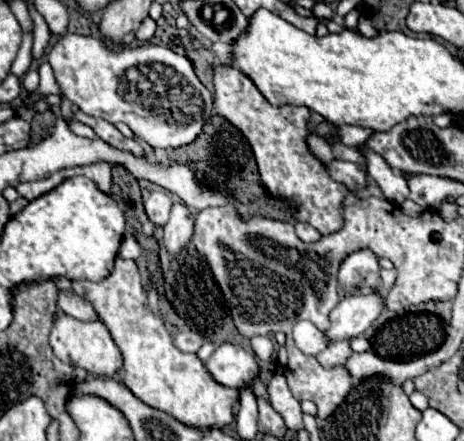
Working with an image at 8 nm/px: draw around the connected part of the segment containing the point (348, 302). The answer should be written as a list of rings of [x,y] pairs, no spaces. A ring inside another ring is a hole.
[[[378,289],[372,291],[372,295],[344,295],[330,313],[326,337],[330,341],[340,341],[362,335],[378,319],[384,307],[386,301]]]

